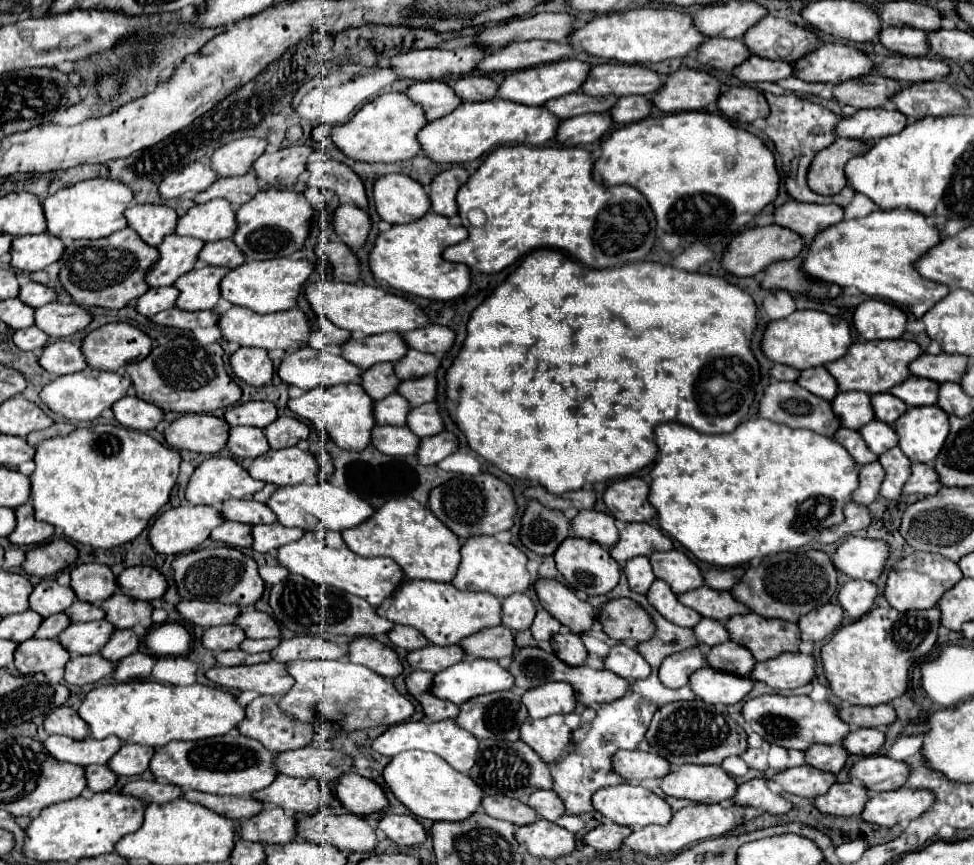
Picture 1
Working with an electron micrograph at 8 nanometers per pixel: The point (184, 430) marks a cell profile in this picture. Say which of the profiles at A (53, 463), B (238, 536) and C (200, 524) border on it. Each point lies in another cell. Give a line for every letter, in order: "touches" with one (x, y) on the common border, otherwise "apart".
A: touches (172, 449)
B: apart
C: apart

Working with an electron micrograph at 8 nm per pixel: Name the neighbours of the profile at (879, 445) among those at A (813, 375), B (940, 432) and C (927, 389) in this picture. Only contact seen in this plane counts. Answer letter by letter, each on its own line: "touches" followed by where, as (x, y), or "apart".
A: apart
B: touches (895, 433)
C: apart

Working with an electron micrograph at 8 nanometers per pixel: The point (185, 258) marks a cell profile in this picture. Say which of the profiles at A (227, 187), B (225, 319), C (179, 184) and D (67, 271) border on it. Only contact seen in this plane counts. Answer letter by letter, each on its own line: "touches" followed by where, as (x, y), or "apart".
A: apart
B: apart
C: apart
D: touches (147, 268)

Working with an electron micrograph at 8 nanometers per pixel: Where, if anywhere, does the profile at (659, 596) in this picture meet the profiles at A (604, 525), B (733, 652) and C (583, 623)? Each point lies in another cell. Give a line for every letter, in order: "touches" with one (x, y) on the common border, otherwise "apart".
A: apart
B: apart
C: apart

